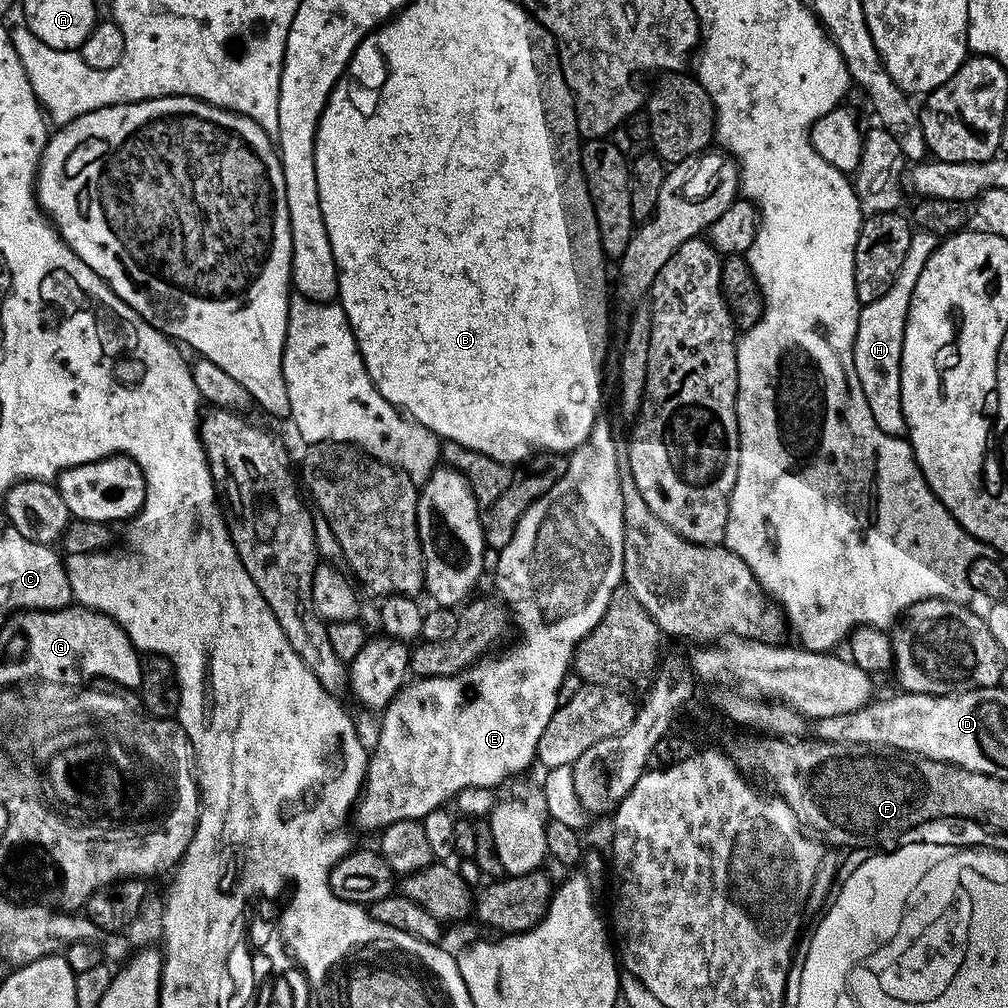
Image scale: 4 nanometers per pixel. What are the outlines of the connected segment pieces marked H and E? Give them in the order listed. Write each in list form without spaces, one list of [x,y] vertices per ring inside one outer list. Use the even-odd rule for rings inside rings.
[[[913,231],[910,250],[906,250],[906,258],[902,258],[894,286],[890,286],[890,290],[886,290],[878,302],[863,305],[858,318],[858,330],[854,338],[854,370],[858,374],[858,382],[862,382],[862,394],[866,394],[866,402],[870,406],[870,414],[874,414],[874,422],[878,422],[878,430],[891,436],[904,436],[908,430],[902,414],[902,342],[910,298],[914,294],[914,286],[918,286],[918,274],[922,274],[922,266],[926,266],[937,243],[937,237],[929,232]]]
[[[601,418],[596,421],[586,442],[582,442],[582,446],[575,448],[568,456],[568,465],[562,478],[558,478],[558,482],[554,482],[554,486],[550,486],[550,490],[546,490],[546,494],[542,494],[523,512],[510,542],[506,542],[506,546],[499,549],[497,556],[500,557],[496,560],[496,588],[500,591],[499,599],[506,605],[511,619],[514,621],[515,631],[516,628],[520,631],[516,645],[506,649],[505,652],[497,651],[495,654],[485,655],[483,660],[476,661],[456,676],[412,678],[405,683],[404,687],[400,689],[400,693],[392,699],[387,708],[383,709],[381,715],[384,717],[380,720],[380,741],[377,742],[376,749],[374,747],[371,749],[363,792],[360,793],[359,799],[354,805],[354,820],[356,816],[358,827],[375,833],[377,830],[389,828],[394,822],[423,821],[424,816],[430,814],[430,810],[445,807],[463,788],[495,789],[496,784],[502,783],[503,780],[511,781],[516,778],[511,778],[511,776],[526,771],[531,764],[534,764],[537,759],[538,742],[541,741],[542,734],[545,733],[546,726],[549,725],[550,718],[558,707],[559,687],[562,686],[563,680],[573,667],[576,646],[582,642],[582,638],[586,638],[586,634],[590,634],[590,630],[594,630],[594,626],[598,626],[602,614],[606,614],[606,610],[610,606],[610,598],[614,594],[614,590],[621,587],[624,579],[624,519],[622,518],[622,490],[618,482],[618,466],[622,463],[622,452],[621,449],[620,452],[616,449],[616,436],[612,433],[612,428],[606,420]]]

